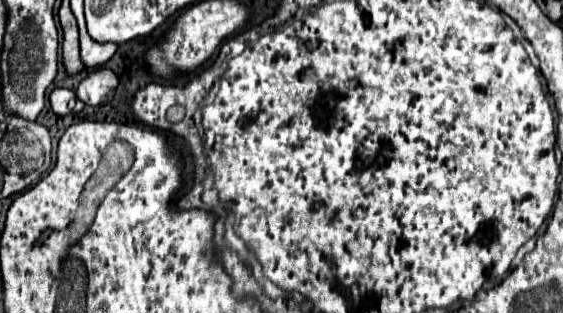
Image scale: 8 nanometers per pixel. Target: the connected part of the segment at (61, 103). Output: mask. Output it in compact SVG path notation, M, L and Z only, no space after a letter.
M57 87L57 89L51 93L49 101L51 101L53 113L59 115L59 117L71 115L71 113L75 113L75 111L79 109L79 99L77 99L75 93L69 91L69 89L59 89L59 87Z

